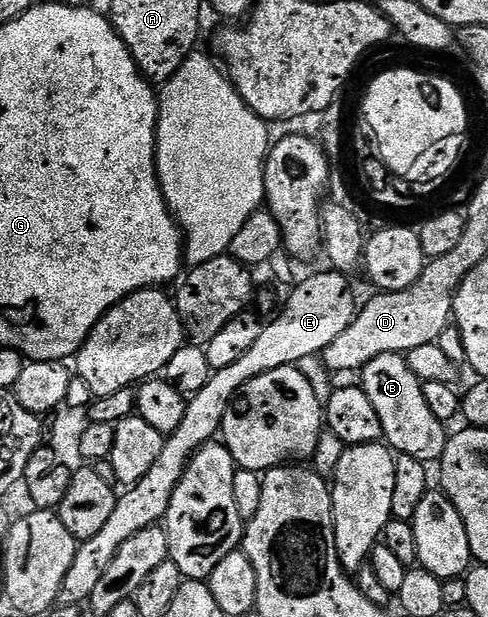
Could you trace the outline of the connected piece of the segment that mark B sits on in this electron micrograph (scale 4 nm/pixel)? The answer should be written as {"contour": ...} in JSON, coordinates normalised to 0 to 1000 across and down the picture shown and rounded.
{"contour":[[[803,571],[770,579],[738,603],[738,627],[754,639],[762,658],[770,658],[770,671],[779,671],[779,690],[789,718],[809,734],[842,739],[867,749],[904,747],[918,712],[916,689],[898,681],[877,665],[877,652],[869,652],[867,621],[844,606],[830,575]]]}

